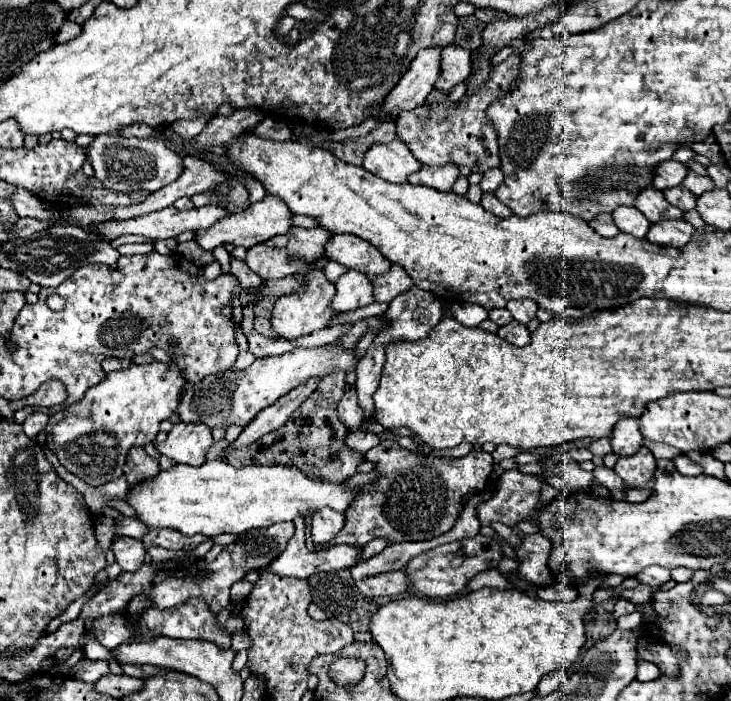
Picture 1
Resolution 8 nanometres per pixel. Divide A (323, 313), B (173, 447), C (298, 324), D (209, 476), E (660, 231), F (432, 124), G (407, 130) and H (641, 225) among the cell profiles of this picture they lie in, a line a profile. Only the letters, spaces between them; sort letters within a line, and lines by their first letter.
A C
B
D
E
F G
H

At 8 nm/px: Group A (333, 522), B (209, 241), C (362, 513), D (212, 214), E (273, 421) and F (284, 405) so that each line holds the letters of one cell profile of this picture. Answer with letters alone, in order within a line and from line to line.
A
B
C
D
E F

